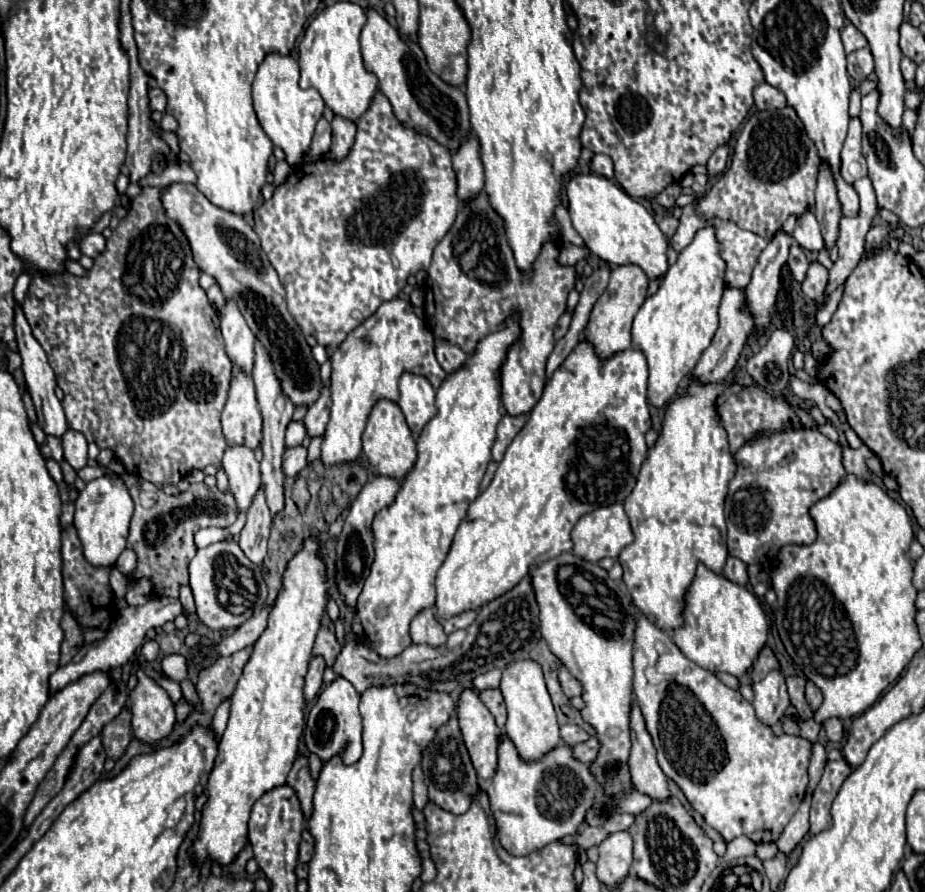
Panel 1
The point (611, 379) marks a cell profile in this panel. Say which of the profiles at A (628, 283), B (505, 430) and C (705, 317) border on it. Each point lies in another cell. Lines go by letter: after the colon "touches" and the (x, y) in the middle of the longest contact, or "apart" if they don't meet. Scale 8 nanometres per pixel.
A: touches (601, 356)
B: touches (513, 439)
C: touches (647, 371)

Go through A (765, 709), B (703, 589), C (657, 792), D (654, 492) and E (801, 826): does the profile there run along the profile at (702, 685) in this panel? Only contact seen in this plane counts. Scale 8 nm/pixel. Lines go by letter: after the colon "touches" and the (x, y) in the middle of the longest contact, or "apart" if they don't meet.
A: touches (757, 717)
B: touches (688, 657)
C: touches (651, 740)
D: touches (653, 623)
E: touches (791, 817)

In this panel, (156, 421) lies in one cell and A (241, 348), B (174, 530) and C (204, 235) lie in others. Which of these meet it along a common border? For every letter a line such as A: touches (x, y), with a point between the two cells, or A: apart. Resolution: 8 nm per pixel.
A: touches (223, 342)
B: touches (151, 485)
C: touches (180, 229)

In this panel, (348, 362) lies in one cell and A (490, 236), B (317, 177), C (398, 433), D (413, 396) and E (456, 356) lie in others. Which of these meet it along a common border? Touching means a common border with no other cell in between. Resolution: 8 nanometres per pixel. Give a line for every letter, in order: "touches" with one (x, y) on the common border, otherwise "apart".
A: touches (430, 328)
B: touches (364, 320)
C: touches (368, 418)
D: touches (415, 374)
E: touches (436, 357)

